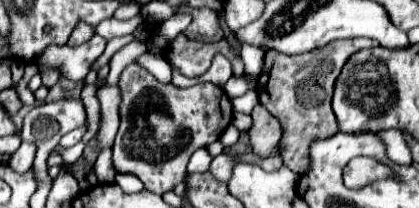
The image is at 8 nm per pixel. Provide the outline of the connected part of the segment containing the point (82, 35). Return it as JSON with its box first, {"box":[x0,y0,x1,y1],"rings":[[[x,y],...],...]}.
{"box":[67,21,95,46],"rings":[[[81,21],[79,22],[79,28],[71,34],[71,38],[69,38],[67,44],[71,44],[71,46],[79,46],[79,44],[87,42],[93,34],[95,34],[95,28],[91,28],[91,26],[87,26],[86,23]]]}

